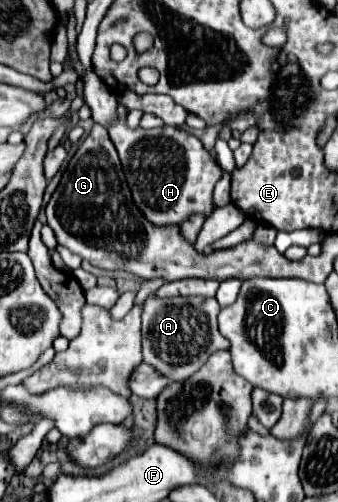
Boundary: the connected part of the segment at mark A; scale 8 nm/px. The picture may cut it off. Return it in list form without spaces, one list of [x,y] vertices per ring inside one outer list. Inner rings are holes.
[[[149,294],[143,304],[143,362],[157,368],[171,382],[187,380],[195,374],[211,352],[229,350],[229,340],[217,328],[217,314],[221,306],[215,298],[203,296],[175,296],[157,298]]]

